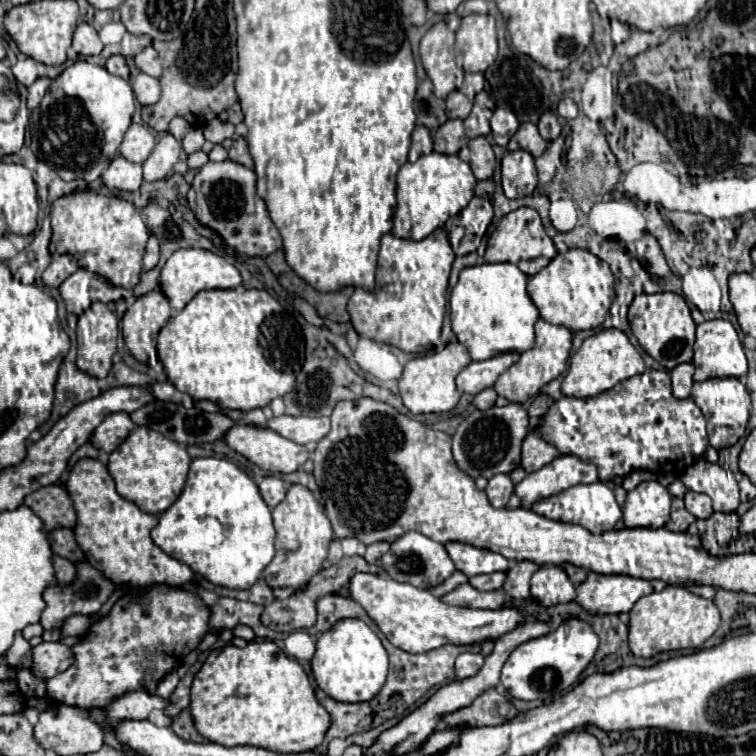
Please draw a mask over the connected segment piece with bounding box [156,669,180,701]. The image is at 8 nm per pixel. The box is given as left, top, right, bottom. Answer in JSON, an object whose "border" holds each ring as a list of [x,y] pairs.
{"border":[[[174,669],[166,678],[163,678],[158,683],[156,694],[160,697],[162,697],[164,700],[168,701],[170,698],[170,695],[175,690],[176,686],[179,683],[179,676],[177,673],[177,670]]]}

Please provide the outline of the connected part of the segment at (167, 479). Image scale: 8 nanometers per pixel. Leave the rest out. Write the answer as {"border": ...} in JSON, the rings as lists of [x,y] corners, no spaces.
{"border":[[[136,426],[132,434],[110,454],[108,472],[114,478],[116,490],[122,498],[134,502],[142,512],[160,514],[168,510],[180,496],[188,466],[190,456],[184,446],[148,426]]]}

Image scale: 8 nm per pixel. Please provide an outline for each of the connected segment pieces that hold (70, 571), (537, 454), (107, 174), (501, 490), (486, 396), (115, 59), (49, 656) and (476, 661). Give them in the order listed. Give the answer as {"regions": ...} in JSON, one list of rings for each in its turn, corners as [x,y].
{"regions":[[[[54,556],[54,570],[56,570],[56,584],[68,586],[76,578],[76,566],[60,556]]],[[[530,432],[524,440],[524,444],[522,444],[522,462],[520,462],[520,466],[526,472],[536,472],[542,466],[550,464],[558,456],[560,456],[560,452],[552,444],[544,442],[540,434]]],[[[116,156],[110,166],[102,174],[104,186],[106,188],[116,188],[116,190],[138,190],[142,184],[142,166],[128,162],[122,156]]],[[[496,474],[494,478],[488,480],[486,486],[486,496],[494,508],[504,508],[514,492],[514,484],[508,474]]],[[[488,388],[488,390],[484,390],[484,392],[480,392],[480,394],[474,396],[474,406],[476,406],[478,410],[488,410],[488,408],[494,406],[496,398],[498,398],[496,390],[494,390],[494,388]]],[[[121,55],[111,56],[107,60],[105,67],[110,73],[118,75],[124,79],[128,79],[130,76],[130,69],[127,62]]],[[[40,642],[32,648],[32,674],[38,678],[52,678],[64,672],[74,662],[72,650],[62,642]]],[[[464,652],[456,658],[454,662],[454,672],[458,678],[470,678],[474,676],[484,664],[484,656],[482,654],[472,654],[472,652]]]]}

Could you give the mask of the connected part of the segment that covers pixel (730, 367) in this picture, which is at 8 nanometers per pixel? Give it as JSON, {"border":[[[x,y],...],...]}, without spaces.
{"border":[[[710,320],[702,322],[696,328],[696,344],[694,344],[694,380],[708,378],[742,378],[748,372],[748,360],[742,348],[742,342],[736,334],[736,328],[728,320]]]}

